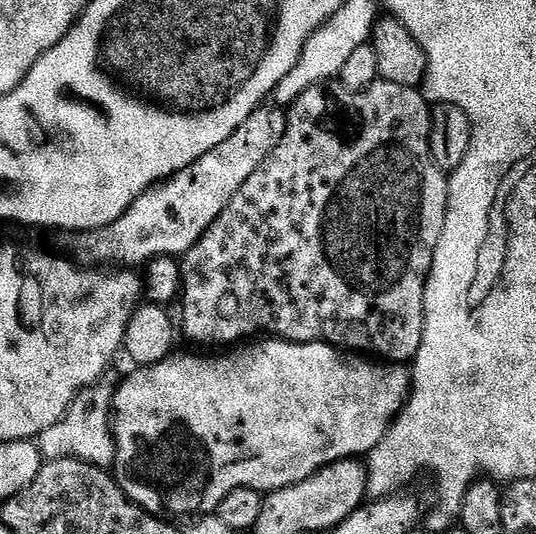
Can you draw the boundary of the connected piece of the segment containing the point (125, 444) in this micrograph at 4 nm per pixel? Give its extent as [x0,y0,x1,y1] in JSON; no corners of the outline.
[111,337,411,517]

